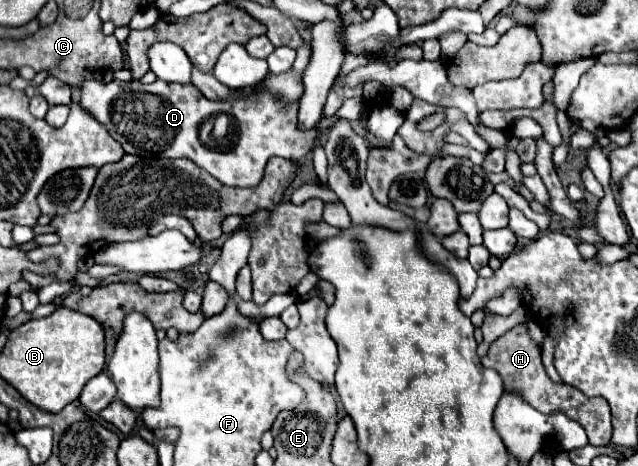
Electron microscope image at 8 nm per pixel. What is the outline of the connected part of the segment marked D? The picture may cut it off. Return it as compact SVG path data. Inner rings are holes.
M89 78L89 80L81 80L73 92L77 96L77 88L79 88L79 104L85 112L89 112L93 118L97 118L97 122L101 122L107 132L123 146L123 150L127 154L135 154L135 156L147 156L147 158L189 158L193 160L199 168L207 170L211 176L215 176L219 182L223 182L225 186L241 186L241 188L253 188L261 182L263 178L263 170L269 158L273 156L281 156L287 160L299 162L303 160L309 152L313 152L313 148L317 144L325 146L329 132L333 130L333 126L325 128L323 132L313 128L307 132L297 130L297 106L281 106L281 102L277 102L275 98L271 98L269 94L257 94L257 96L245 96L247 100L207 100L193 84L189 86L177 86L177 84L169 84L169 82L161 82L155 80L153 84L143 84L143 82L121 82L121 80L111 80L107 84L103 84L101 80ZM217 114L227 114L233 120L233 128L229 130L229 134L225 138L213 138L211 130L213 130L213 120Z

